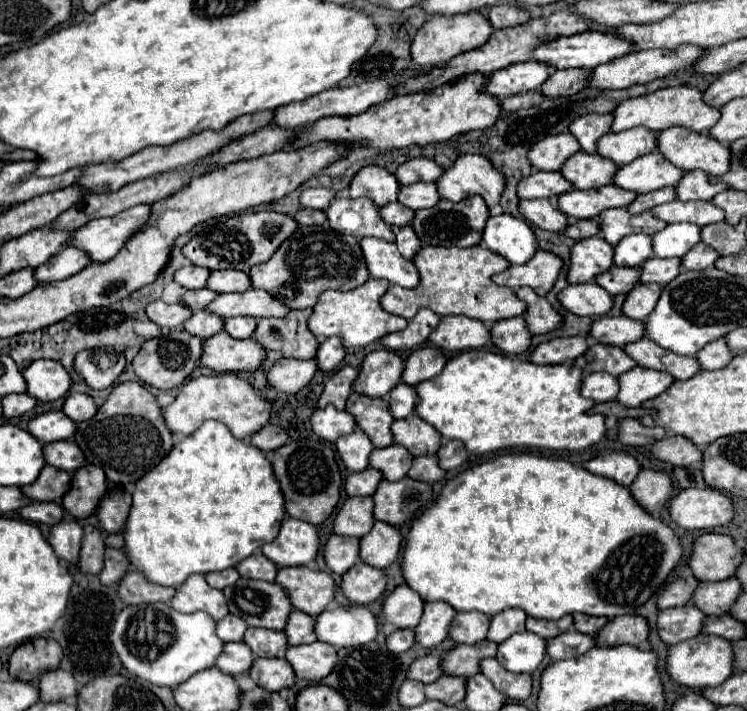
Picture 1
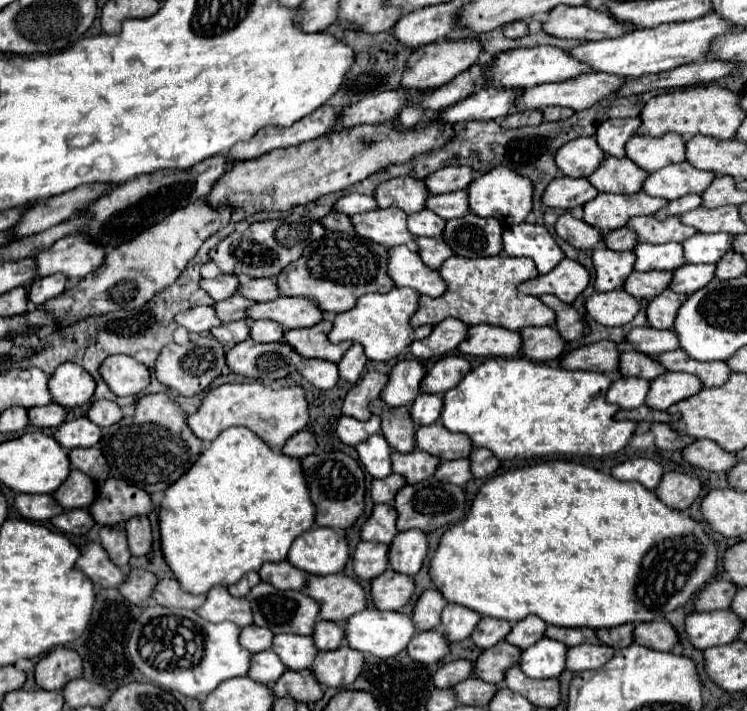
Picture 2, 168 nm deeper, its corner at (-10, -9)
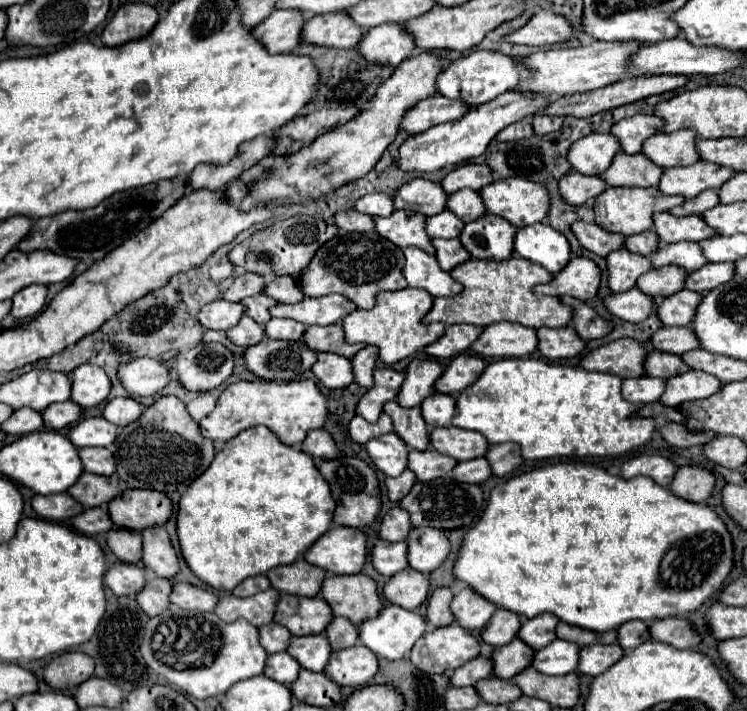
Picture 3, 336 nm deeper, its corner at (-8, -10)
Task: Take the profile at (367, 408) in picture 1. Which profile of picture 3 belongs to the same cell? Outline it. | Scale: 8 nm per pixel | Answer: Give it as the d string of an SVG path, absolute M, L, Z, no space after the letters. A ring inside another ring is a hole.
M387 402L383 412L387 412L393 418L395 432L407 442L407 446L415 450L427 450L429 448L429 434L427 424L421 416L421 408L403 408L397 402Z

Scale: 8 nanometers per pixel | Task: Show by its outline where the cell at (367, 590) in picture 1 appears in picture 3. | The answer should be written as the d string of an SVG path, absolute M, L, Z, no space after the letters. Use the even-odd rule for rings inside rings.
M405 568L389 578L383 592L391 604L397 604L405 610L415 610L427 600L429 578L413 568Z

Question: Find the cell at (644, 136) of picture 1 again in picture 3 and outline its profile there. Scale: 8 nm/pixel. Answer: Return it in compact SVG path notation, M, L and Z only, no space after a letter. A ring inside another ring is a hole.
M679 130L673 134L655 134L643 144L645 156L649 156L657 166L689 166L699 160L697 154L697 132L695 130Z

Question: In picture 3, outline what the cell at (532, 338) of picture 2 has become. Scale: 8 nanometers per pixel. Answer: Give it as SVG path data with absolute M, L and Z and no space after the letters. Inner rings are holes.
M571 326L539 328L537 338L539 338L539 352L547 360L561 360L561 358L579 356L587 346L587 342L581 340Z

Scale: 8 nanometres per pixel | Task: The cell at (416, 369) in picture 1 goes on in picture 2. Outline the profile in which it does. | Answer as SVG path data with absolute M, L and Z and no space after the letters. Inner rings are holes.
M447 355L443 359L439 359L423 377L419 389L421 393L435 393L441 395L443 391L455 387L467 373L469 373L471 365L465 357L461 355Z

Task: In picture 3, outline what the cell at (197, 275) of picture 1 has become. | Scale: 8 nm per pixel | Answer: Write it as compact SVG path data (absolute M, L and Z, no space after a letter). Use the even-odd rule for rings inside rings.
M245 272L233 280L231 288L227 288L223 298L229 302L241 302L243 298L263 294L263 290L265 290L265 278L253 272Z

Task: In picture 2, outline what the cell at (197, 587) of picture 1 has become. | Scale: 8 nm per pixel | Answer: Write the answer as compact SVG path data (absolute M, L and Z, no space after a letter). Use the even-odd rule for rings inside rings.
M215 585L211 593L207 593L207 601L197 609L197 613L211 623L233 621L239 627L253 623L249 601L245 597L229 595L229 591L219 585Z

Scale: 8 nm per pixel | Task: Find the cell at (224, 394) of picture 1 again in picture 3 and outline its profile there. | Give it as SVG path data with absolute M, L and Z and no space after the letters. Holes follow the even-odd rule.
M253 380L253 382L235 382L223 390L217 400L215 410L205 416L199 426L201 434L211 440L227 442L235 438L241 430L263 424L271 428L281 442L289 446L301 446L307 432L313 428L321 428L327 420L327 396L321 394L313 380L291 380L285 384Z

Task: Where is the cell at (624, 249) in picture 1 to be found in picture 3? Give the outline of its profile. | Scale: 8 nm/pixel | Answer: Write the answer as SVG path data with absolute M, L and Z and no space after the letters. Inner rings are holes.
M677 242L677 244L661 244L657 252L651 256L653 268L665 266L665 264L677 264L681 268L687 268L689 272L699 270L707 264L705 254L701 254L699 242Z

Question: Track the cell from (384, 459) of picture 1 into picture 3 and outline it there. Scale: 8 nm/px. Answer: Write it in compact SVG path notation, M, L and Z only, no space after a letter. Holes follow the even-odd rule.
M411 450L409 452L407 468L413 470L417 474L417 480L421 480L421 482L441 478L441 476L449 474L453 470L453 466L457 466L457 460L447 458L445 454L437 454L437 450L425 450L425 452Z

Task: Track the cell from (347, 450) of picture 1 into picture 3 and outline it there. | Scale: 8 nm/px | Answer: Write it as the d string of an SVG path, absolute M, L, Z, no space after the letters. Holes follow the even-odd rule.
M397 432L383 434L379 438L373 438L365 444L373 464L385 474L385 476L397 476L403 474L407 468L407 444L397 436Z

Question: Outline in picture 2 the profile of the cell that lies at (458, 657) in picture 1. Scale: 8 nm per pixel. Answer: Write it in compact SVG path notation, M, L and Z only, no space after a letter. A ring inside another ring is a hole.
M501 641L499 645L485 649L479 655L479 659L473 665L473 677L499 685L503 681L505 669L517 665L519 657L521 657L521 649L517 649L515 645L509 645L507 641Z

